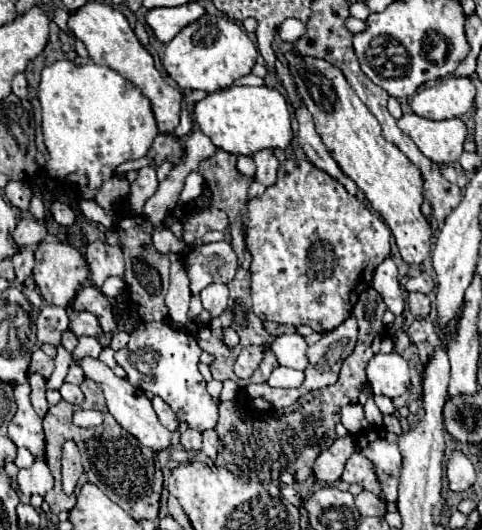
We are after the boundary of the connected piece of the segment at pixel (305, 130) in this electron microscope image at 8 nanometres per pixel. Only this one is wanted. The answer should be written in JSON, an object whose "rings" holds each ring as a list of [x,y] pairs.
{"rings":[[[301,105],[301,109],[299,109],[295,115],[297,115],[297,121],[299,121],[297,141],[299,141],[299,145],[303,147],[307,159],[309,159],[315,167],[319,167],[321,171],[329,173],[333,179],[337,179],[351,195],[357,195],[359,189],[357,189],[355,181],[341,171],[341,167],[337,165],[337,161],[331,157],[331,153],[329,153],[327,147],[323,145],[321,137],[319,137],[317,131],[315,131],[315,125],[313,125],[313,121],[311,121],[309,111]]]}

